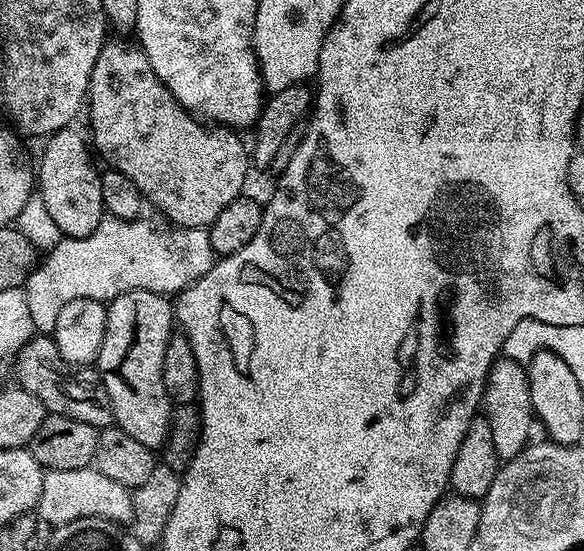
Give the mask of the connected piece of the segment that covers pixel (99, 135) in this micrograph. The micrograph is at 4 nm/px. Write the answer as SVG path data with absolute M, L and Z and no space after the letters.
M105 43L94 62L86 97L86 116L92 123L91 143L96 143L107 167L121 172L138 188L143 199L153 204L173 225L181 228L207 229L245 191L244 179L250 169L250 152L233 129L209 126L187 112L170 94L170 90L154 74L144 49L139 46L123 48Z

